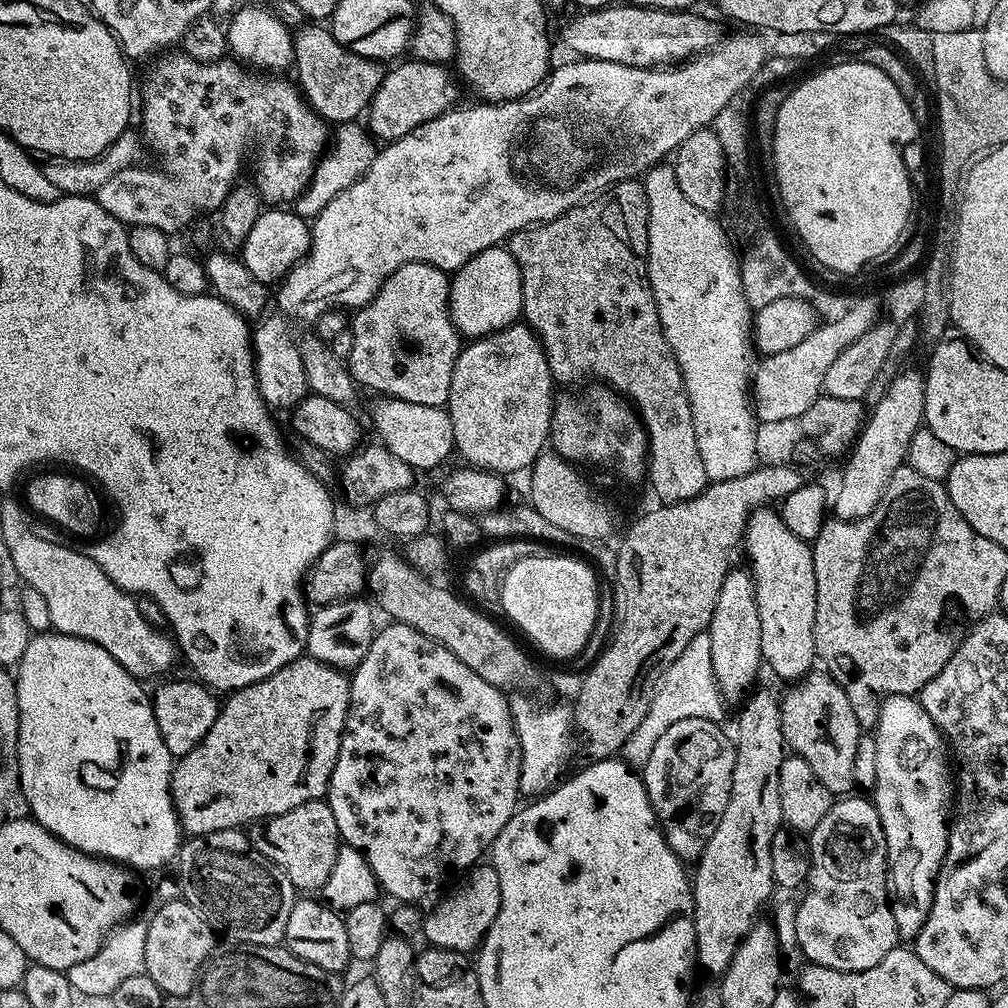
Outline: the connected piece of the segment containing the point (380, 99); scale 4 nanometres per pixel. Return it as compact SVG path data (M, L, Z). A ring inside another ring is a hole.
M405 59L397 63L385 73L375 96L368 107L366 122L369 131L384 142L399 140L410 130L422 126L422 122L430 122L438 118L457 103L455 75L443 64L431 64L421 60Z

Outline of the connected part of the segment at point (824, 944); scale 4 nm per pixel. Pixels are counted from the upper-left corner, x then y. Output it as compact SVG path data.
M848 794L843 798L837 799L826 814L826 818L822 818L822 822L818 822L818 826L810 834L808 845L810 846L810 874L808 875L808 883L803 889L804 901L801 899L796 906L798 914L798 946L803 959L810 964L818 966L826 966L830 970L842 970L843 972L861 972L862 970L870 970L870 966L878 966L878 962L882 962L882 958L886 958L886 954L890 954L892 948L897 947L898 933L896 923L894 922L894 914L892 913L892 905L890 903L890 889L888 887L888 847L886 846L886 838L882 830L882 822L878 818L878 810L871 799L864 800L860 794Z

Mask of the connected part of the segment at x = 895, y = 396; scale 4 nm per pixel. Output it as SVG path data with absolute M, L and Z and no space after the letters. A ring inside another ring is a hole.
M905 367L891 382L878 405L870 409L856 443L847 457L848 465L840 476L840 489L834 492L834 516L837 520L861 520L877 506L894 470L908 459L908 447L916 431L924 424L924 377L916 368Z

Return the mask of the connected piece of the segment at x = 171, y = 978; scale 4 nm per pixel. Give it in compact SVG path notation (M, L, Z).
M183 898L161 903L156 909L153 916L147 917L144 972L164 996L185 996L190 994L200 969L217 947L218 936L206 918L202 918L202 914L198 914L198 910L194 910L194 906L187 904Z

